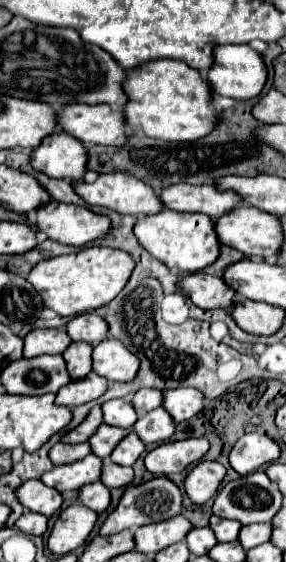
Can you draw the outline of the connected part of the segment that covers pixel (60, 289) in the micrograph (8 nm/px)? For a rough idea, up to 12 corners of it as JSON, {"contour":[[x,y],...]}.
{"contour":[[89,246],[27,274],[45,308],[71,318],[111,302],[135,262]]}

